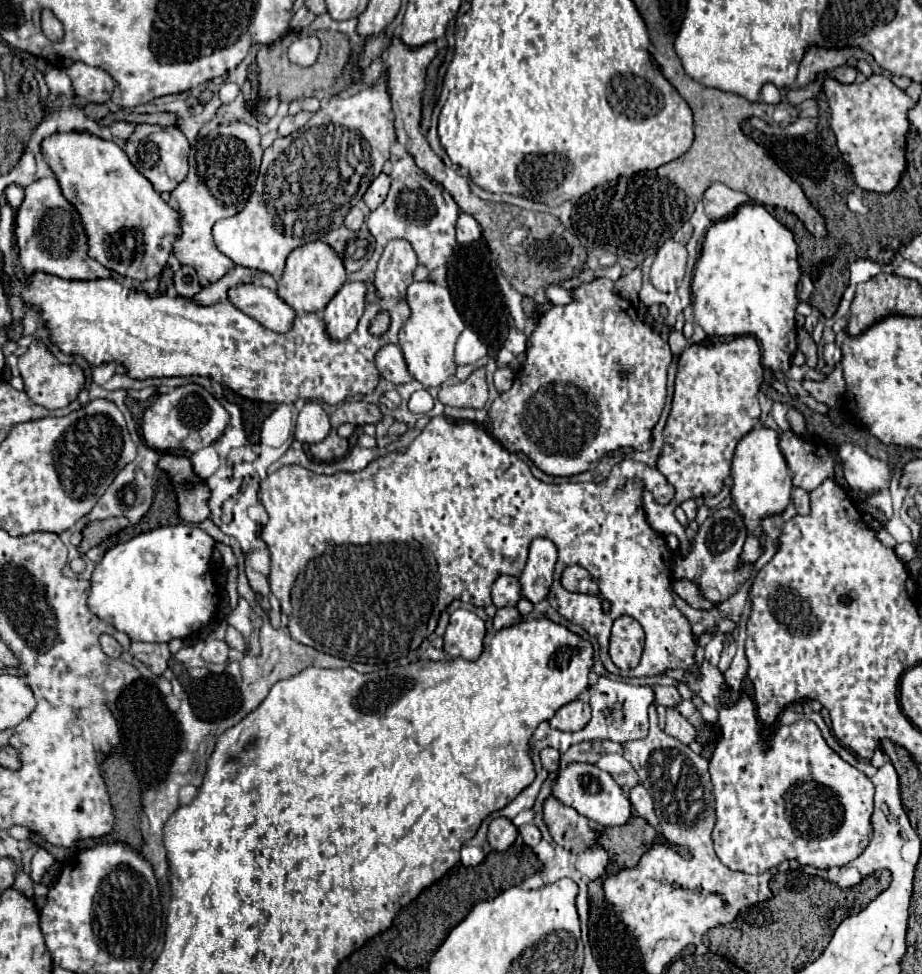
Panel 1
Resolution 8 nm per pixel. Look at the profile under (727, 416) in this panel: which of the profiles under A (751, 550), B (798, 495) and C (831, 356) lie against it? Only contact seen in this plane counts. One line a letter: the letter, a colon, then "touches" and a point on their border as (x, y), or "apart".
A: touches (736, 446)
B: apart
C: apart

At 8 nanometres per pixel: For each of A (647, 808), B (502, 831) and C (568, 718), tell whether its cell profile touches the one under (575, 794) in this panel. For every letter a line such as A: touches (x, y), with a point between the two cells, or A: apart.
A: touches (629, 802)
B: apart
C: apart

